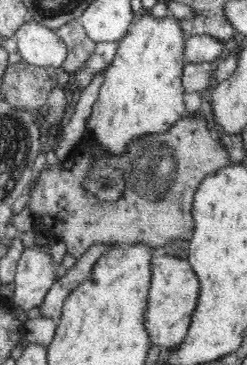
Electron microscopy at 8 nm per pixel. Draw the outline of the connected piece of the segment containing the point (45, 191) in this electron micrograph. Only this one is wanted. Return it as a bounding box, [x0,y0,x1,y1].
[28,114,229,258]

